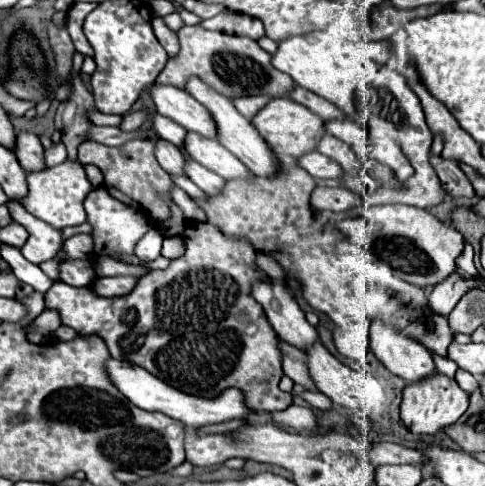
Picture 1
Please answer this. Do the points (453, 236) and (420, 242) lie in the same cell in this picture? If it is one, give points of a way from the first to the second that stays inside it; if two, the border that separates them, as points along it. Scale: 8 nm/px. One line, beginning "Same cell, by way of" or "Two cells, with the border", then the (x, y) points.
Same cell, by way of (437, 239)

